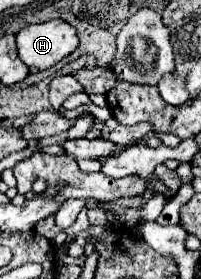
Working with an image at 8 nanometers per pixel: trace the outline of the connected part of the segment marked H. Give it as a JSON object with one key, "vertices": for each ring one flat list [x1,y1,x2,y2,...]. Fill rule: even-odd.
{"vertices":[[61,19,27,25,17,33,21,61,37,71,47,71,55,63,63,61,77,49,77,45,79,39,75,29]]}

